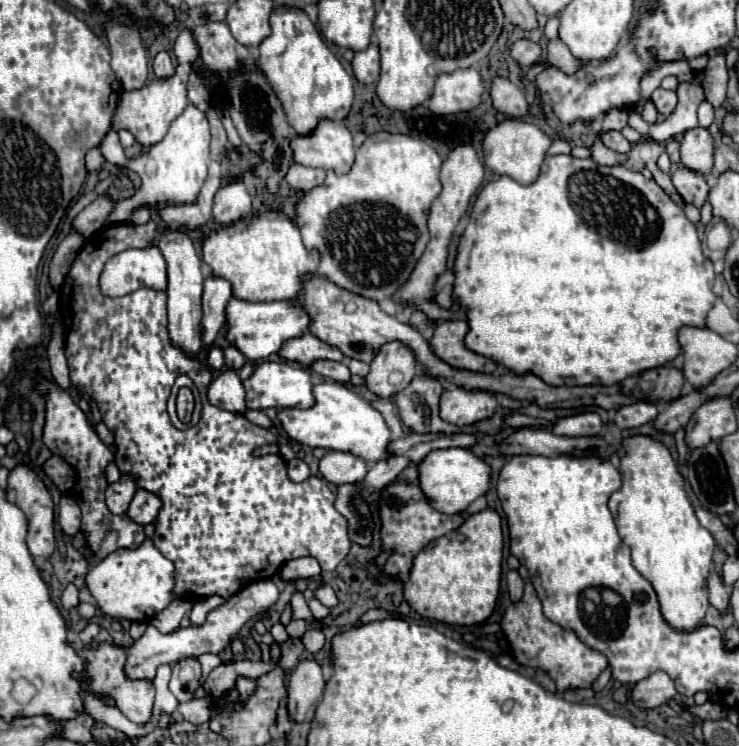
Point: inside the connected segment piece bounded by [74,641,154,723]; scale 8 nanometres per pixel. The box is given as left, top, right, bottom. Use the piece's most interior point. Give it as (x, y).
(104, 671)

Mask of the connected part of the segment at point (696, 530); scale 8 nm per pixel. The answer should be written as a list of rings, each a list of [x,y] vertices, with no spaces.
[[[632,435],[622,439],[622,449],[622,487],[612,493],[608,507],[622,541],[632,549],[634,567],[652,583],[668,625],[692,631],[708,609],[706,579],[714,537],[700,525],[684,489],[684,475],[664,443],[650,435]]]

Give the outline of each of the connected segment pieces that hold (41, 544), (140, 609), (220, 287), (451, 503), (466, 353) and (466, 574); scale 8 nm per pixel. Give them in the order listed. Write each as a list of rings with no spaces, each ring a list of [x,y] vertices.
[[[16,465],[12,471],[10,471],[10,477],[8,477],[8,487],[6,487],[6,495],[8,495],[8,501],[18,505],[24,513],[26,513],[26,519],[28,519],[28,535],[26,535],[26,545],[30,549],[30,553],[34,557],[44,557],[48,559],[56,547],[56,541],[54,541],[54,503],[52,503],[52,495],[50,491],[46,489],[44,481],[38,477],[38,473],[30,467],[30,465]]]
[[[146,539],[138,549],[120,549],[104,557],[88,571],[86,585],[102,613],[120,621],[148,623],[174,599],[174,565],[152,545],[150,539]]]
[[[208,277],[204,281],[204,295],[202,295],[202,341],[212,345],[218,331],[224,325],[224,307],[232,297],[230,283],[218,277]]]
[[[438,449],[430,451],[418,463],[418,479],[420,489],[424,491],[434,509],[442,513],[460,513],[478,495],[488,491],[490,467],[482,459],[478,459],[470,449]]]
[[[440,321],[430,339],[430,347],[438,359],[452,369],[466,369],[474,373],[494,373],[496,363],[464,347],[464,335],[468,331],[466,321]]]
[[[494,509],[470,515],[452,535],[422,549],[404,583],[404,599],[422,617],[450,625],[474,625],[494,611],[502,573],[502,527]]]

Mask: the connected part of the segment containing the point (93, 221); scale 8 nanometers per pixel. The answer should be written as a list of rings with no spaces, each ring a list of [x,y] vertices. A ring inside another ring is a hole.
[[[102,193],[94,203],[90,203],[84,211],[80,211],[74,219],[74,229],[80,231],[84,237],[94,235],[104,225],[106,217],[114,211],[116,203],[108,193]]]

